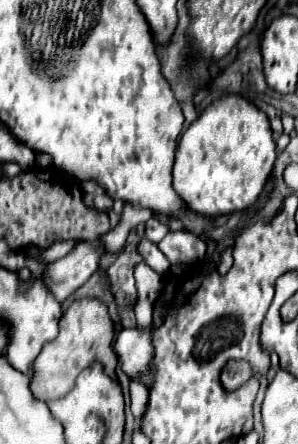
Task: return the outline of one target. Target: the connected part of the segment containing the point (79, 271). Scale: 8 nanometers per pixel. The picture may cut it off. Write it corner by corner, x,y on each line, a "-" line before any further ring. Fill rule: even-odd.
100,240
78,242
70,254
46,266
42,280
58,302
72,296
98,270
98,258
102,252
104,248

